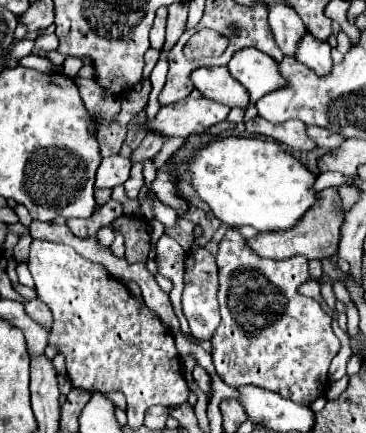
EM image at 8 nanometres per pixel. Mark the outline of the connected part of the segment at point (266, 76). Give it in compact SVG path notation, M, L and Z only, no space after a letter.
M243 48L233 54L231 62L227 64L227 70L235 80L239 80L249 96L251 96L251 106L245 112L245 122L255 116L255 102L269 94L271 90L283 88L287 82L279 74L279 64L271 60L271 56L259 52L257 48Z

